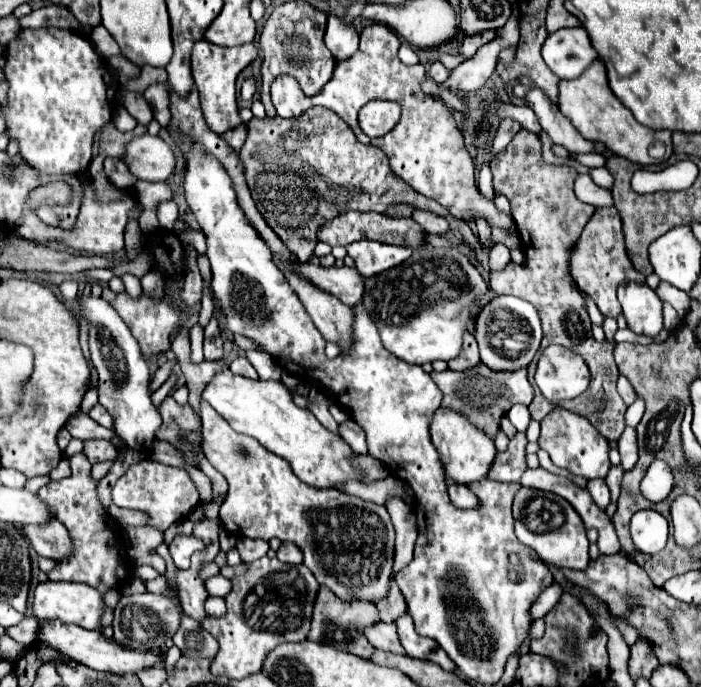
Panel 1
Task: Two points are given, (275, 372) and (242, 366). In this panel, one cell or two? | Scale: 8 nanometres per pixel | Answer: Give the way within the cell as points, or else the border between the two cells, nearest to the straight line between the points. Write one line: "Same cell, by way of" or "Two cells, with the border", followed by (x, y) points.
Two cells, with the border (245, 356), (249, 359), (249, 362), (251, 362), (253, 368), (255, 368), (255, 370), (257, 371), (258, 379)

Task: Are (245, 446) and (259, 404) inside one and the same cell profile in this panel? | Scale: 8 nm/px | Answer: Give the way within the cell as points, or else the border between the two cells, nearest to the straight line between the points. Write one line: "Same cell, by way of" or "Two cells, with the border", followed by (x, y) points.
Two cells, with the border (202, 399), (209, 402), (226, 419), (233, 430), (256, 438), (267, 450), (287, 460), (295, 476), (300, 478), (301, 482), (314, 487)

